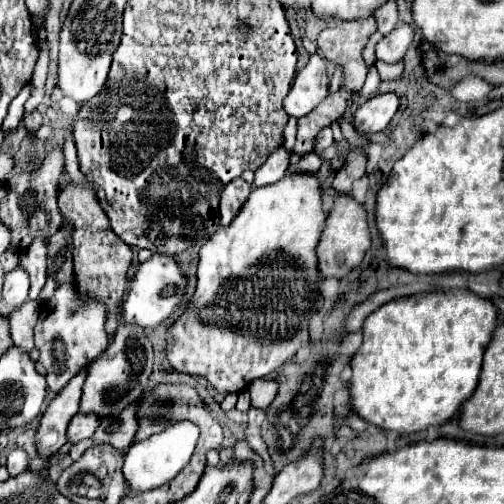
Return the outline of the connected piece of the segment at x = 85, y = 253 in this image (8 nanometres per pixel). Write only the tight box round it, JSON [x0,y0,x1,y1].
[59,181,133,335]

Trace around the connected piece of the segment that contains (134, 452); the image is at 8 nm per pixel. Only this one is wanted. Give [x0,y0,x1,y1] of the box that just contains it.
[123,421,199,493]

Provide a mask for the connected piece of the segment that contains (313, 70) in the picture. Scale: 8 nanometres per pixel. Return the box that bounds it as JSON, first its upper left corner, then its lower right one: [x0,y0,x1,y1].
[283,55,329,119]

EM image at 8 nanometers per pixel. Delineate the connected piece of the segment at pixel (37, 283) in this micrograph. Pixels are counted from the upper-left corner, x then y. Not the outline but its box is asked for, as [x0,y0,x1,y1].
[21,239,49,299]

